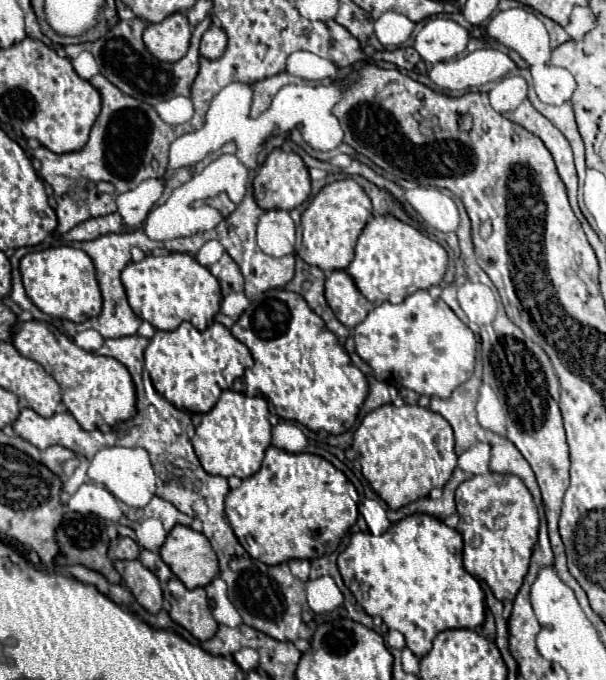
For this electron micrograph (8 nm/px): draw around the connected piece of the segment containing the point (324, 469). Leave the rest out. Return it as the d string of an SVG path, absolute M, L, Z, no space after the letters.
M272 445L266 449L260 471L244 479L240 487L230 489L226 495L226 517L240 545L250 553L250 557L266 565L278 565L290 559L318 559L334 553L344 533L356 523L358 493L348 477L324 457L312 453L286 453Z

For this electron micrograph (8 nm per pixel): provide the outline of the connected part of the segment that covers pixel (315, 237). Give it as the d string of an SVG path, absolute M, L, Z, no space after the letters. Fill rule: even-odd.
M340 179L328 183L320 193L310 201L302 213L302 231L304 231L304 261L316 265L322 271L346 269L354 259L354 245L364 225L372 217L372 203L364 189L354 179Z

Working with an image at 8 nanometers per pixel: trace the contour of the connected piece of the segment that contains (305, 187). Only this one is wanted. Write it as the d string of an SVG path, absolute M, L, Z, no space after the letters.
M272 149L270 155L266 157L266 161L256 171L254 197L262 209L286 209L286 211L290 211L294 207L302 205L310 197L310 175L308 175L308 169L306 169L304 161L300 159L300 155L296 155L294 151Z

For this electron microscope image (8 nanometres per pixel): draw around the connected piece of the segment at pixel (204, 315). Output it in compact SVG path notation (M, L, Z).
M186 253L146 255L138 263L128 263L122 271L122 285L132 311L162 331L172 331L182 321L190 321L200 331L206 329L214 321L222 299L216 277Z

